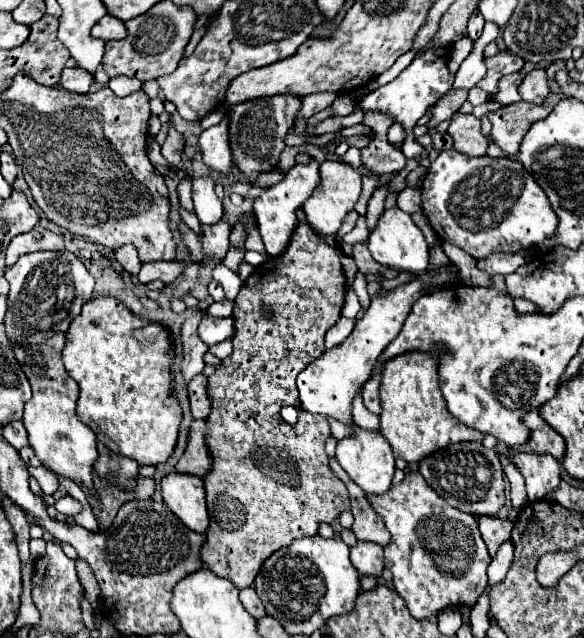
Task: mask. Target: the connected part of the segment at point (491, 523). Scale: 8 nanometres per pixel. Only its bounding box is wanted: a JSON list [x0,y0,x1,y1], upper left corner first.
[477,516,513,558]

